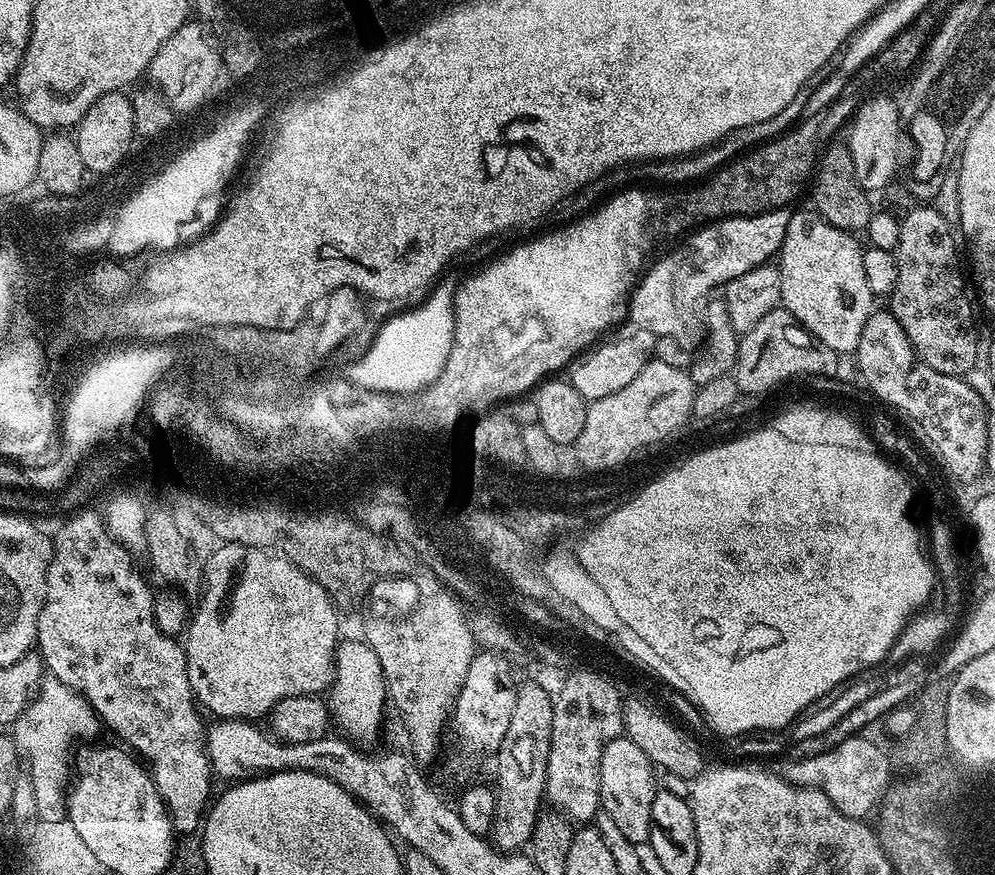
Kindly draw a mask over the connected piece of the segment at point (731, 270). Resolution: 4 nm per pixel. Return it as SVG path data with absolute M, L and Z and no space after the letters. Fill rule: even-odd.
M778 208L750 217L732 217L708 225L708 232L700 240L700 258L710 269L710 280L717 286L723 286L740 274L757 268L775 257L785 240L786 226L789 225L792 212Z

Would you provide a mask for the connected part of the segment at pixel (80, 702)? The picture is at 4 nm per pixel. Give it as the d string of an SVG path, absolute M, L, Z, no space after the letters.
M49 679L49 684L39 685L38 691L32 696L31 701L24 712L11 725L10 735L16 742L17 753L21 757L28 759L27 775L31 777L34 786L34 794L37 795L37 810L39 818L43 820L63 820L66 816L66 789L68 784L68 767L73 767L74 752L72 756L72 747L79 740L84 740L87 736L95 734L99 728L102 728L102 721L96 712L83 696L74 688L61 684L59 680Z

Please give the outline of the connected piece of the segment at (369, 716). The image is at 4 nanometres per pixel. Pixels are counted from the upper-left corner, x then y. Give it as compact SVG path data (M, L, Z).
M341 639L336 645L334 657L334 679L330 685L330 700L333 725L340 727L345 737L353 741L372 740L380 732L384 720L384 700L386 704L386 685L384 671L378 662L378 654L362 642L354 639Z

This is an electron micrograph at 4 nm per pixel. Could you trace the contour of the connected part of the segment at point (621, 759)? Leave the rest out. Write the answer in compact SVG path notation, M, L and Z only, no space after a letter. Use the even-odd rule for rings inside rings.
M623 736L611 740L604 747L600 763L600 803L603 812L614 818L614 826L622 830L631 844L644 846L649 843L652 834L652 807L657 791L657 769L638 744Z

